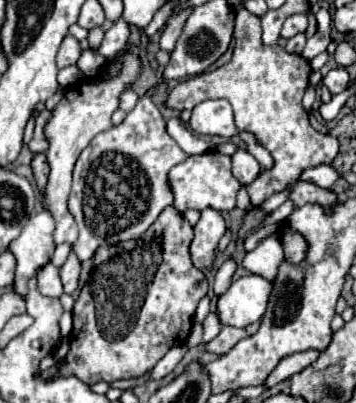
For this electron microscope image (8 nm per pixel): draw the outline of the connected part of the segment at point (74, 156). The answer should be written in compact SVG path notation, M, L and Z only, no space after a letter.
M127 52L122 59L122 70L112 80L104 80L98 78L96 82L80 82L76 86L70 86L64 92L64 98L60 100L58 108L52 112L52 120L46 124L46 138L50 140L50 150L48 150L48 164L50 164L50 176L48 176L48 184L42 196L42 204L44 208L52 214L54 222L56 222L56 230L54 230L54 242L62 244L62 242L72 242L78 238L78 228L74 222L74 216L68 210L68 196L70 196L70 188L72 188L72 170L74 164L80 156L80 152L90 144L90 140L112 128L112 114L118 110L118 96L122 94L122 90L132 84L136 80L136 76L140 74L140 58Z

